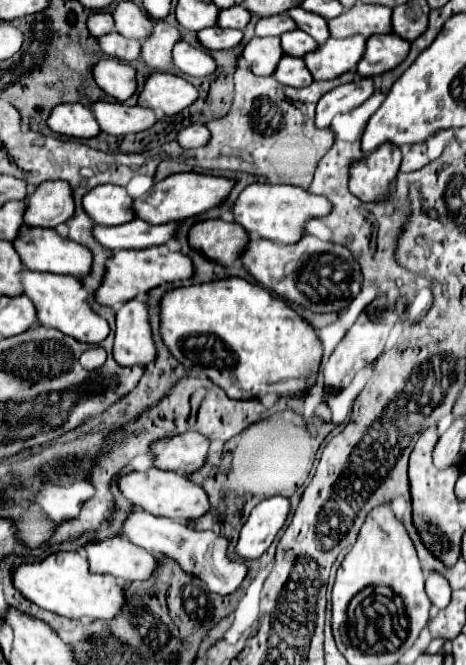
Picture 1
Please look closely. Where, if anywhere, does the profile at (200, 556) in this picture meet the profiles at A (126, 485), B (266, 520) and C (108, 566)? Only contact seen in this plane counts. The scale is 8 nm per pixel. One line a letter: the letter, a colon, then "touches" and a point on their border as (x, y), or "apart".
A: touches (143, 509)
B: touches (236, 557)
C: touches (138, 545)

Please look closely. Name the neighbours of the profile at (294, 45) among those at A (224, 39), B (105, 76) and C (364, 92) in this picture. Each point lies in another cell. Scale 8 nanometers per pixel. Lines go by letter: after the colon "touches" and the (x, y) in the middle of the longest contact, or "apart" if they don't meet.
A: apart
B: apart
C: apart

